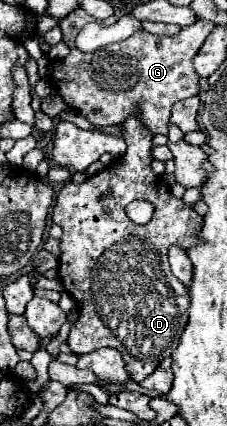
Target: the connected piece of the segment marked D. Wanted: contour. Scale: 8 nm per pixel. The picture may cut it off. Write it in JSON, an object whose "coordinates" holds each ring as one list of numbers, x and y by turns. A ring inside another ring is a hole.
{"coordinates":[[136,115,128,117,122,129,124,141,128,145,126,155,120,161,108,165,98,175,88,177,80,185,72,181,66,183,56,195,52,221,64,229,64,235,60,239,62,255,58,277,64,289,76,301,80,313,68,335,70,349,76,355,84,355,94,351,96,347,114,347,122,353,126,361,126,371,130,373,132,381,138,383,148,377,156,369,156,365,160,365,160,361,170,357,186,327,190,305,188,289,172,275,166,255,170,245,178,245,182,249,190,249,192,245,196,245,196,231,200,229,202,217,182,199,170,195,168,183,150,169,152,133,140,123,140,119],[134,199,144,199,154,205,154,215,146,225,138,225,126,215,126,207]]}

